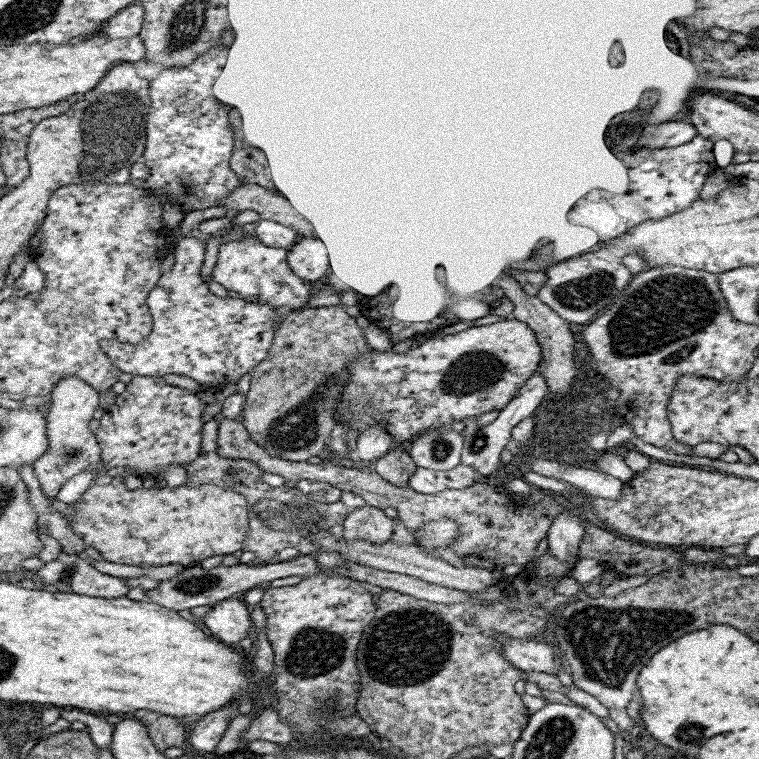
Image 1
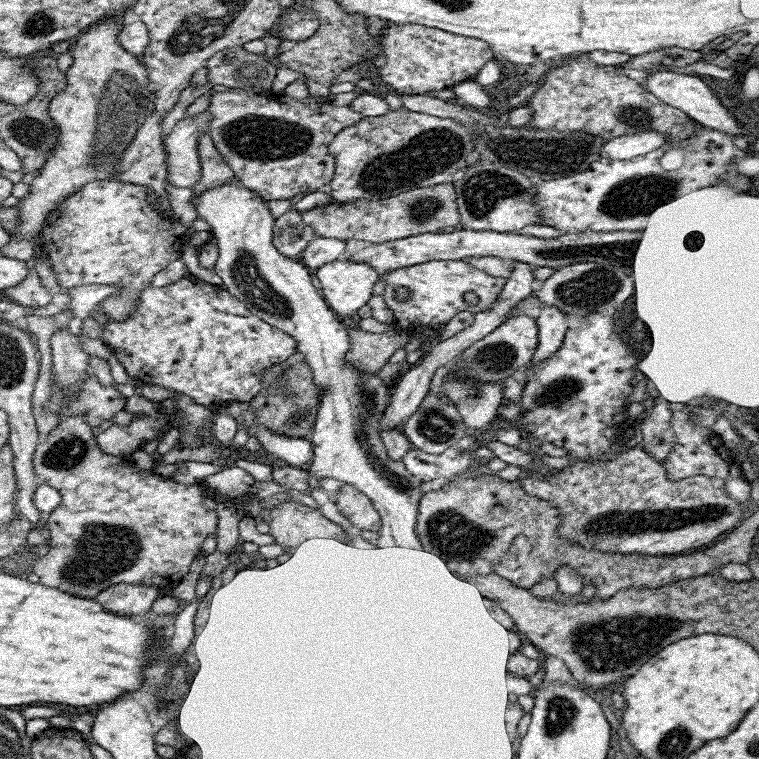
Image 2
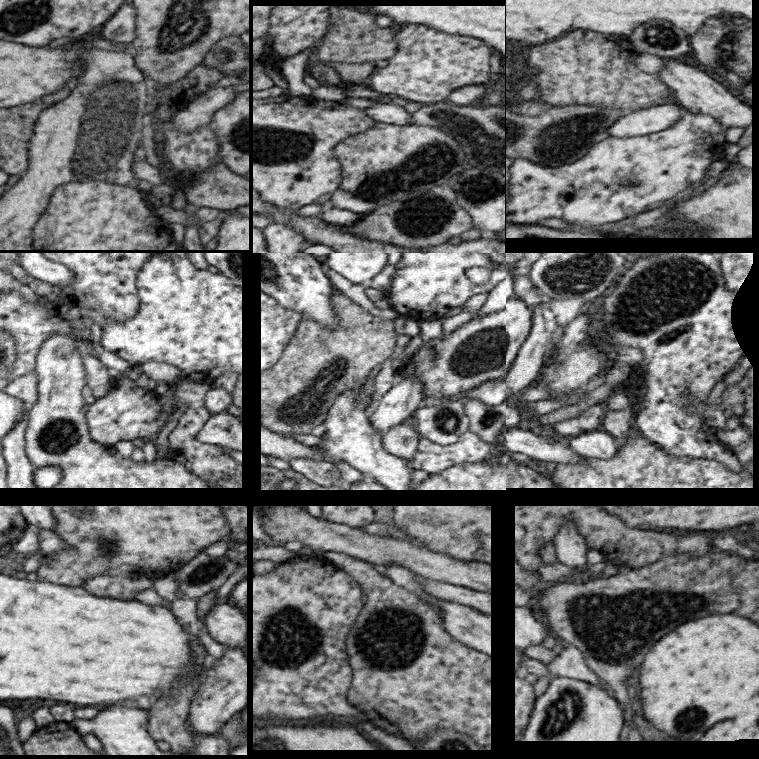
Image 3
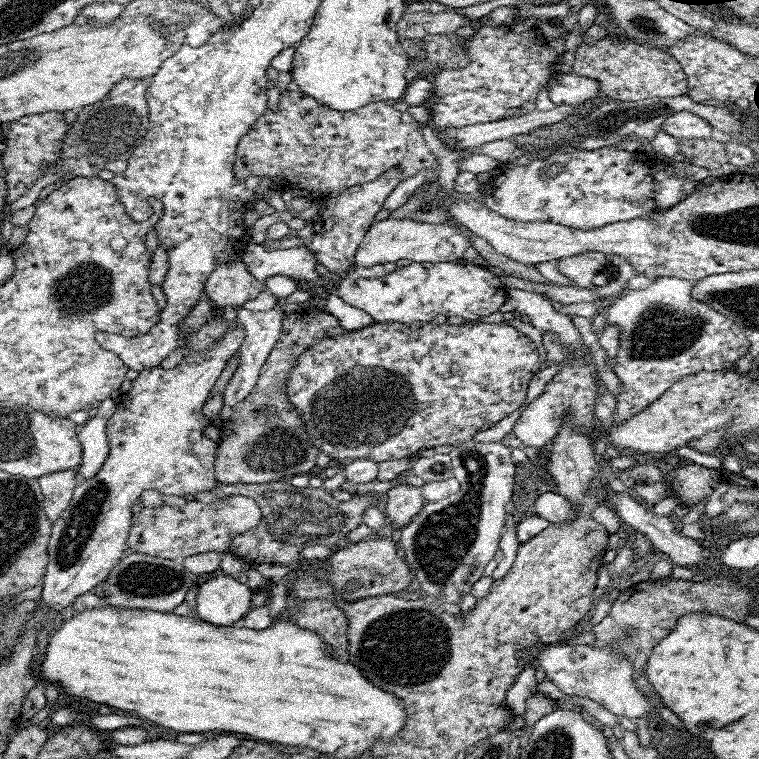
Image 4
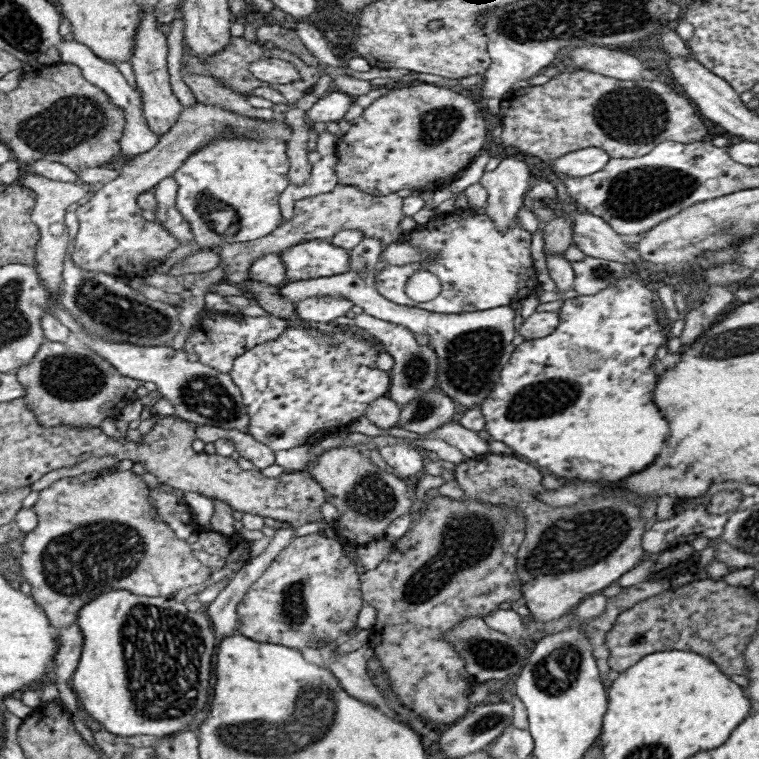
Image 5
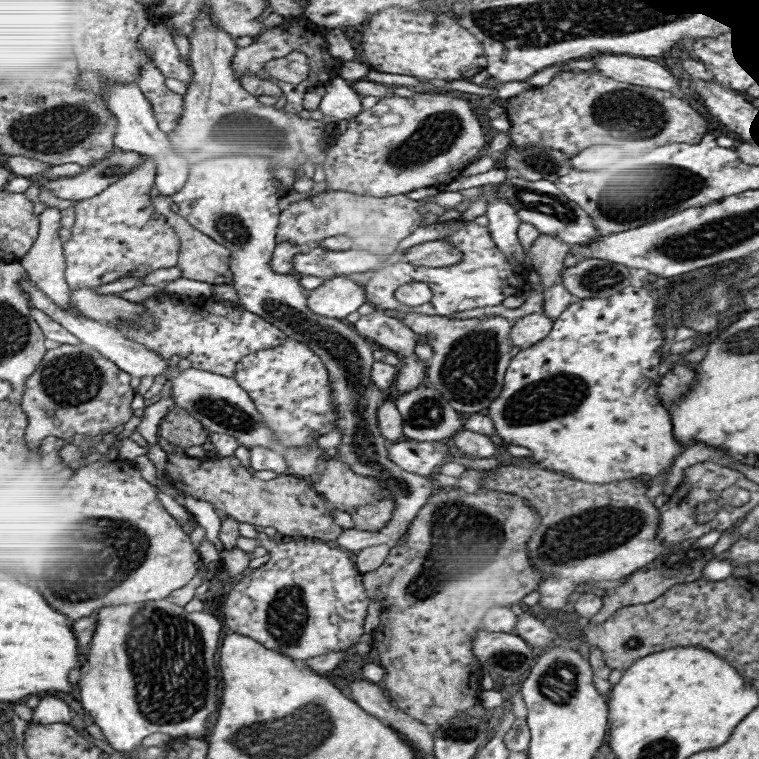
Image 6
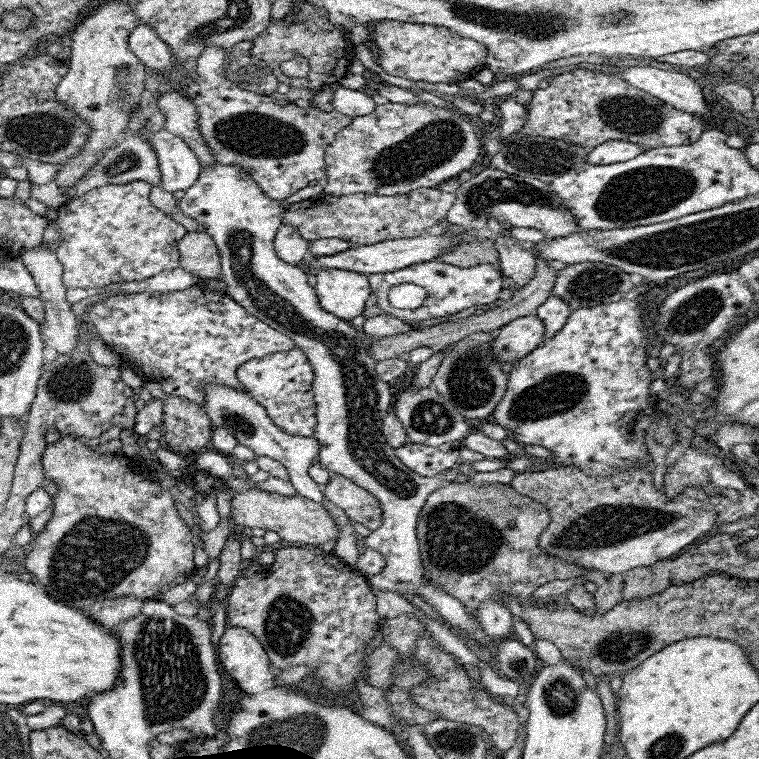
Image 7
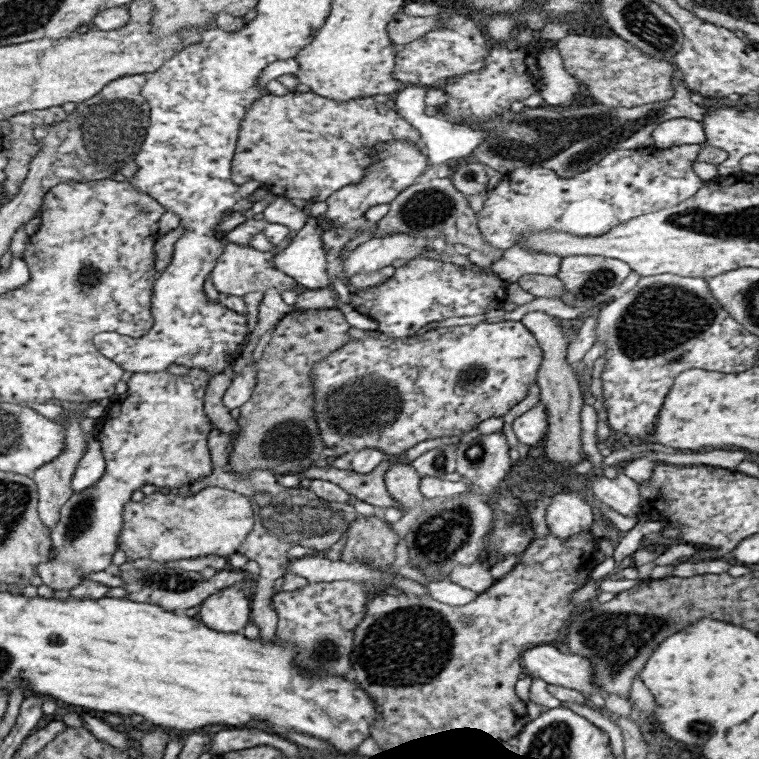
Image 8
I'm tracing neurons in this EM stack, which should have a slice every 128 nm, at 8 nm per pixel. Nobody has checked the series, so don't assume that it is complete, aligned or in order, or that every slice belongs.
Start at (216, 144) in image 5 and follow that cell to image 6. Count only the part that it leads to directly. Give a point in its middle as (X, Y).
(234, 199)

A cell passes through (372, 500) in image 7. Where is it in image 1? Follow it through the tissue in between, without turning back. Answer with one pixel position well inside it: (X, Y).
(370, 523)

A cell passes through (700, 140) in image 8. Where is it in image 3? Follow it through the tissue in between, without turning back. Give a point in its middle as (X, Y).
(657, 118)

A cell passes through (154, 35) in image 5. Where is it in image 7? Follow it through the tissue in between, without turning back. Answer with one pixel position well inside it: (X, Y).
(181, 117)

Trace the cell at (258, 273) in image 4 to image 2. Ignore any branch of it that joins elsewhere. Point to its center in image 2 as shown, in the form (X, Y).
(320, 252)

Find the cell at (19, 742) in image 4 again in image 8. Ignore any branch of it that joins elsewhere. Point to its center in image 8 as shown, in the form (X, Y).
(40, 738)

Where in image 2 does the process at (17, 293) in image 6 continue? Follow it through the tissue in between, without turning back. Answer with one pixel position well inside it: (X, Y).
(3, 356)

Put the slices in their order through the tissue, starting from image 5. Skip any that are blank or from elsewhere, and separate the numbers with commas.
5, 6, 7, 2, 3, 1, 8, 4

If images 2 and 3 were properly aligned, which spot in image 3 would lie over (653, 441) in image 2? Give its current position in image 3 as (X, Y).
(646, 423)

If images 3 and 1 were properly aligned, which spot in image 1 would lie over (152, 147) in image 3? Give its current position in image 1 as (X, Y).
(157, 150)

